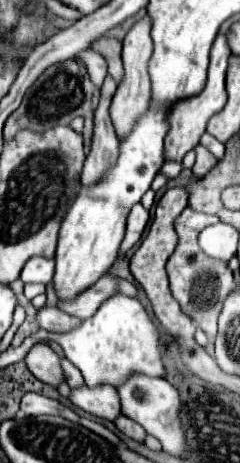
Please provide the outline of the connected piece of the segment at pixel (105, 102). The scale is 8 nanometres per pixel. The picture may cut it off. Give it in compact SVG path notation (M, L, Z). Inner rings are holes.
M106 77L100 91L100 105L94 111L94 133L92 133L90 153L82 169L82 183L96 183L96 179L100 179L100 171L104 171L104 167L108 167L112 159L116 159L118 135L110 119L110 103L114 93L116 93L116 81L112 77Z

